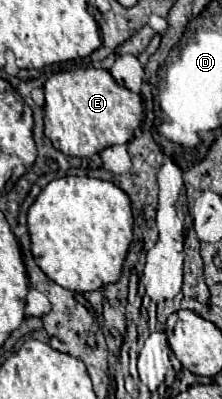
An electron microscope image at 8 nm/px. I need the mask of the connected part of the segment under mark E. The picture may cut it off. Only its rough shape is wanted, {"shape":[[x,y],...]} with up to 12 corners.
{"shape":[[109,70],[45,82],[45,136],[67,156],[127,144],[141,96]]}

